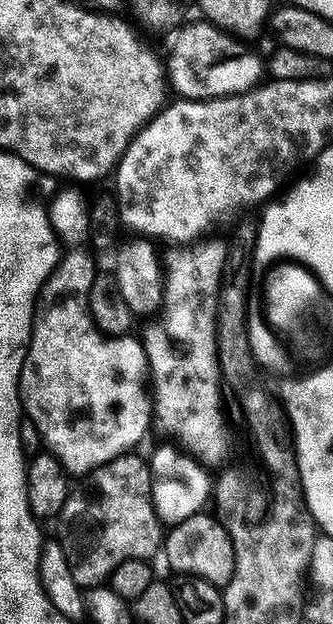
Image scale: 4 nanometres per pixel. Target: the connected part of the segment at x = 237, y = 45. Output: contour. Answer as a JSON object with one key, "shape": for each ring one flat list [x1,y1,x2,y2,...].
{"shape":[[210,22,192,24,189,28,181,27,176,41,172,44,168,56,166,52,166,76,170,81,170,88,176,91,177,97,186,100,217,100,223,96,238,96,250,92,265,79,266,60,258,53,251,52,247,43,241,42,237,37,221,30]]}

